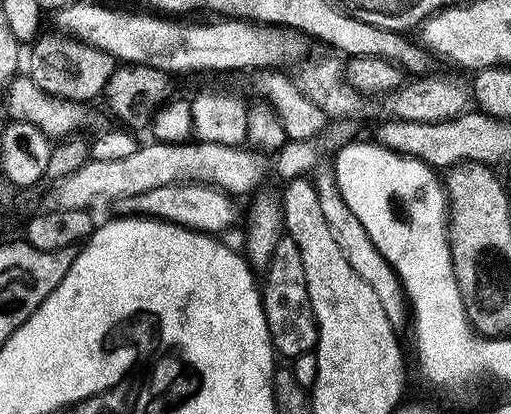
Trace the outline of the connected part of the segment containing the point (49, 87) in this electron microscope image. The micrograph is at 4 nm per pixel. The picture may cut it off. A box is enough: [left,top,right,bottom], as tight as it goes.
[29,32,116,104]

